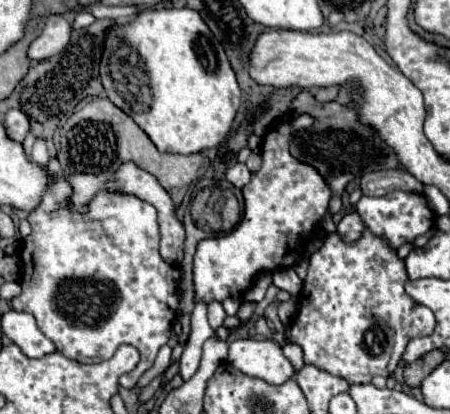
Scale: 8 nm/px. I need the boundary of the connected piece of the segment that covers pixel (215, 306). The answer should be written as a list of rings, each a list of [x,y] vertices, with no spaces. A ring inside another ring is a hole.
[[[213,301],[213,303],[209,303],[207,309],[209,309],[209,325],[211,325],[213,329],[219,329],[221,323],[223,323],[223,319],[225,319],[225,311],[223,311],[221,303]]]

